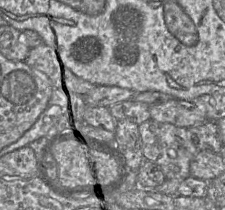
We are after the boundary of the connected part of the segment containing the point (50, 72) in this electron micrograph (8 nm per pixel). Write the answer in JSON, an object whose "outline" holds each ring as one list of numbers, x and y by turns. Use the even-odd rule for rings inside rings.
{"outline":[[45,44,29,49,24,62,40,71,50,82,52,89,61,87,61,74,64,63,59,56]]}

